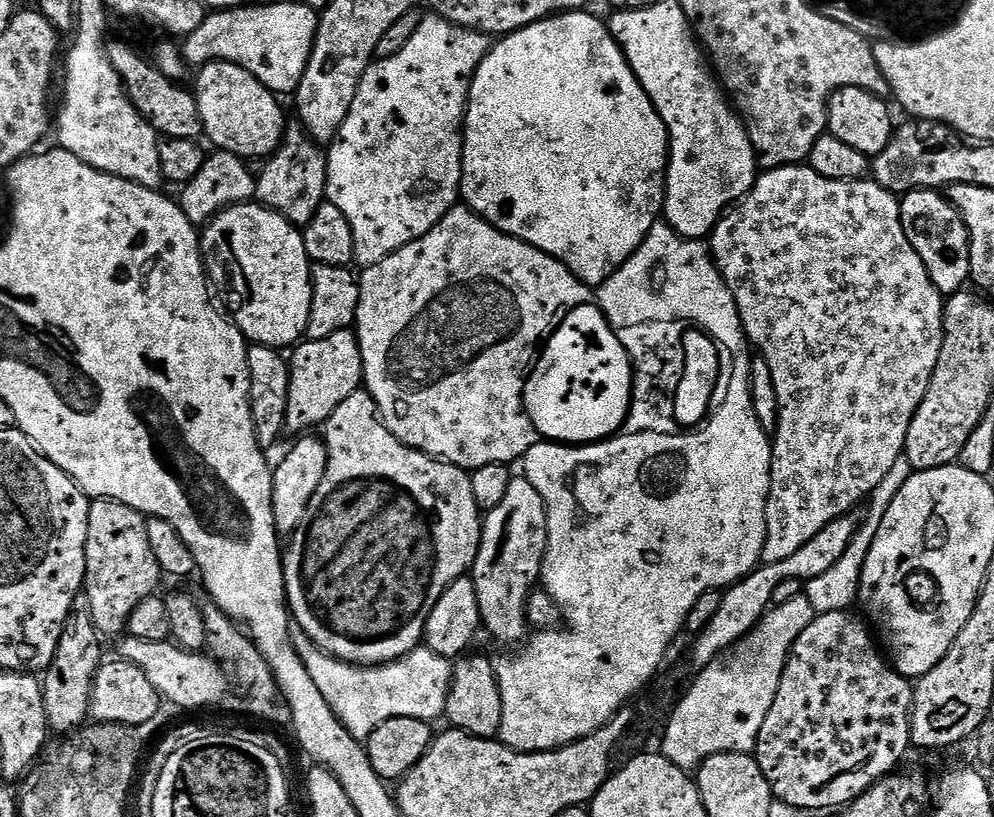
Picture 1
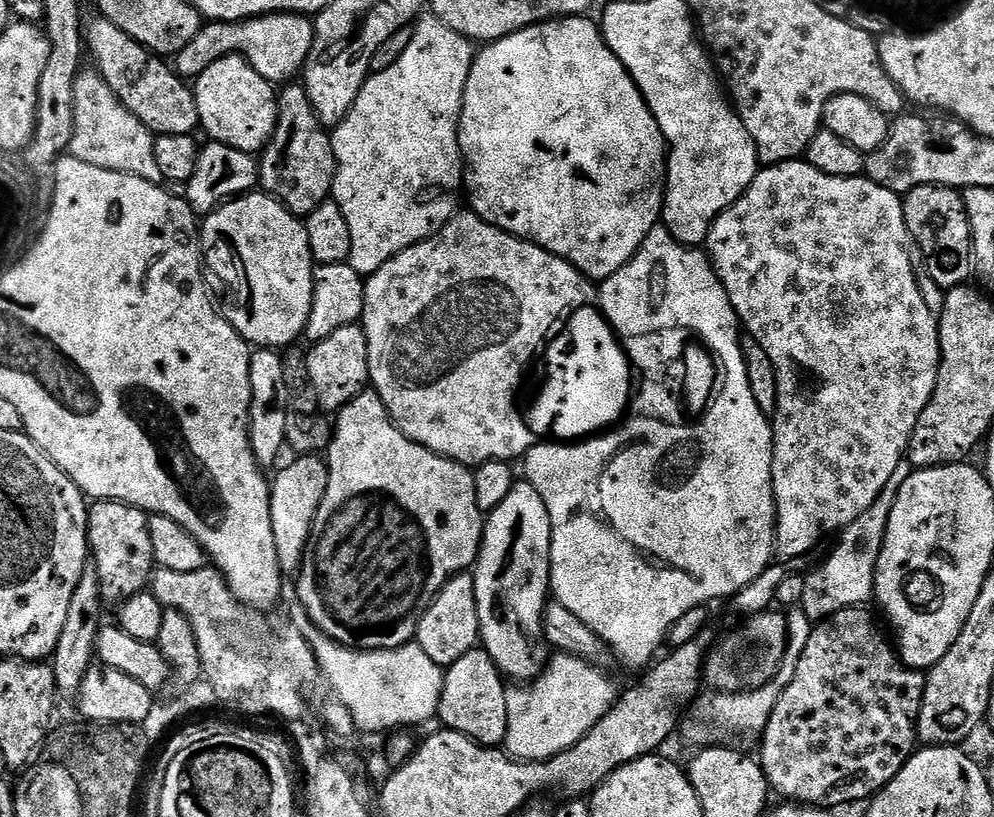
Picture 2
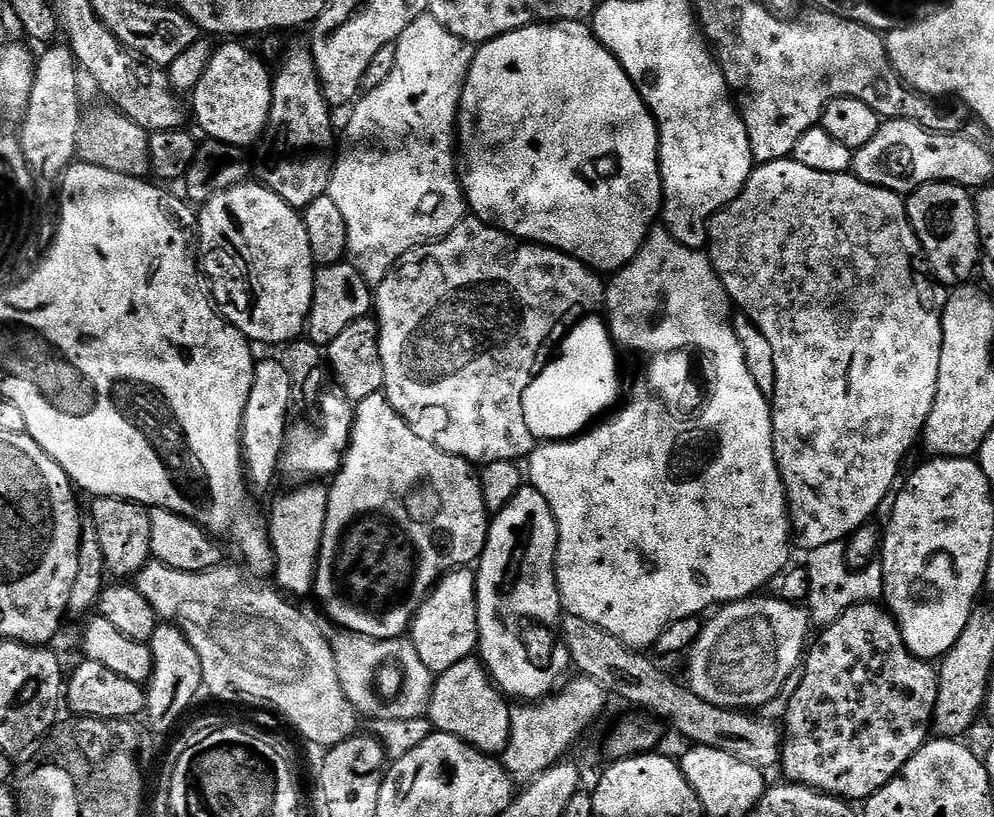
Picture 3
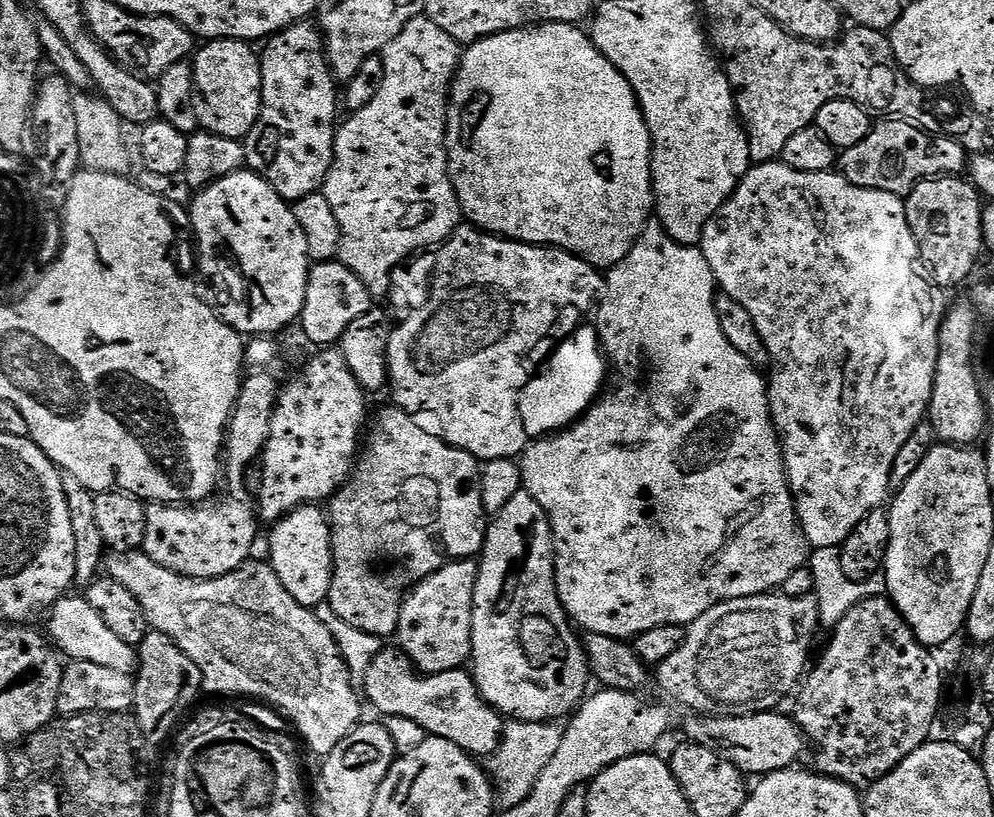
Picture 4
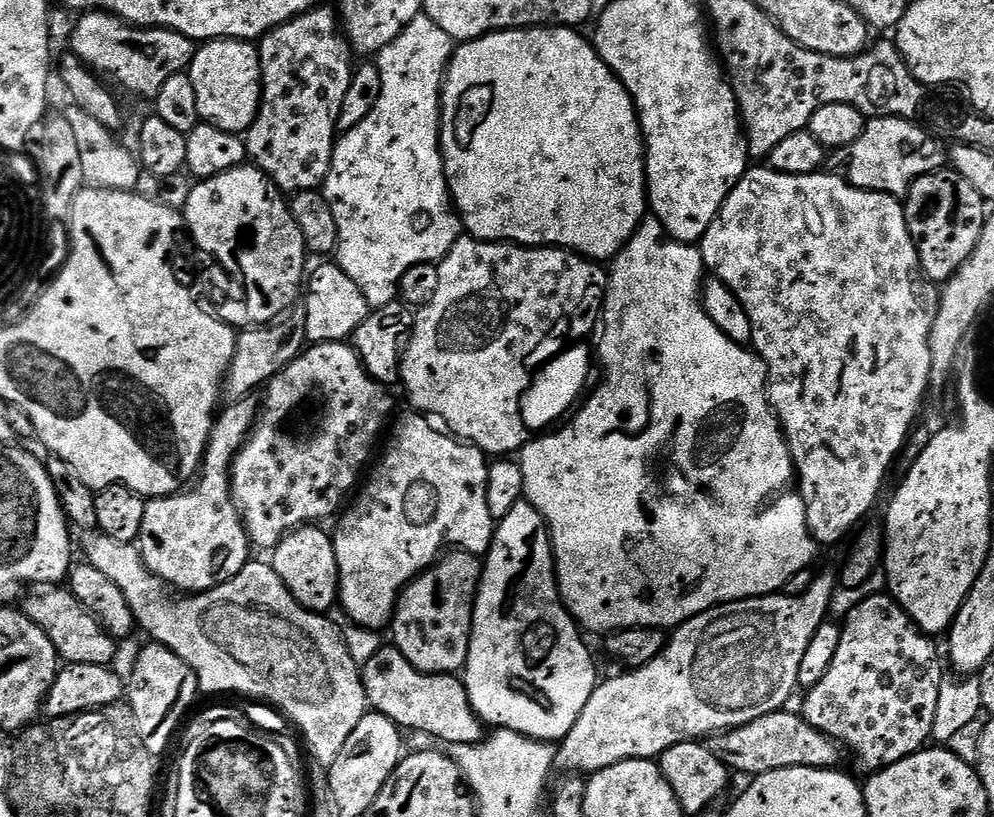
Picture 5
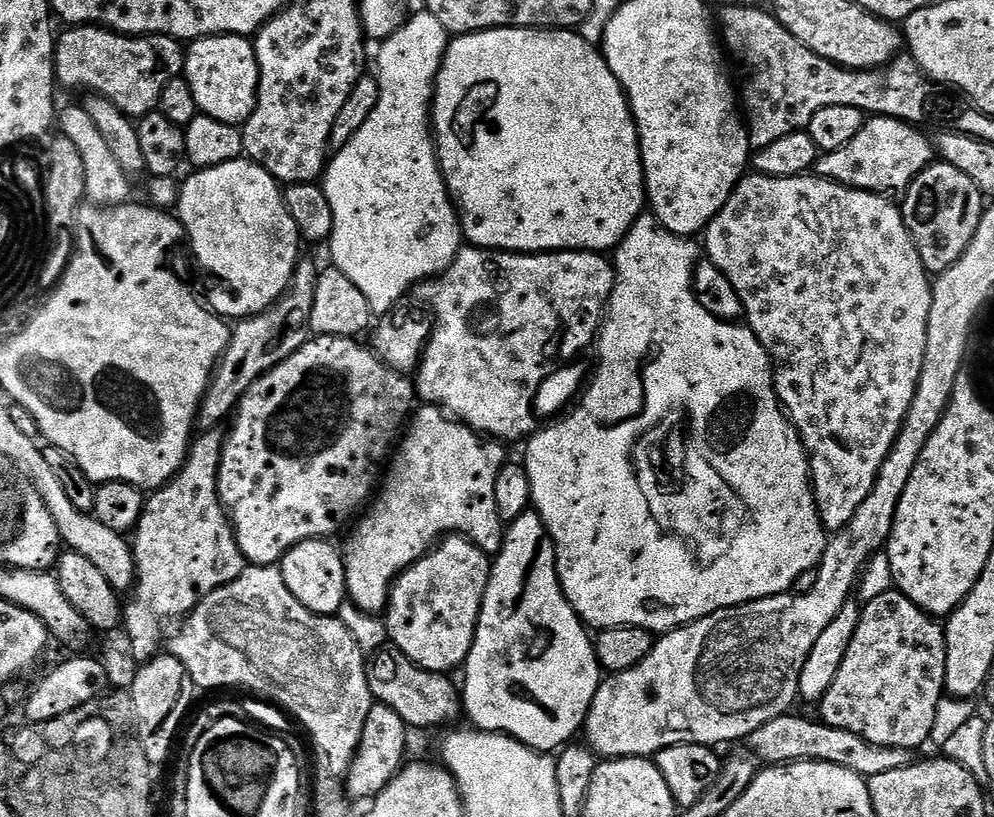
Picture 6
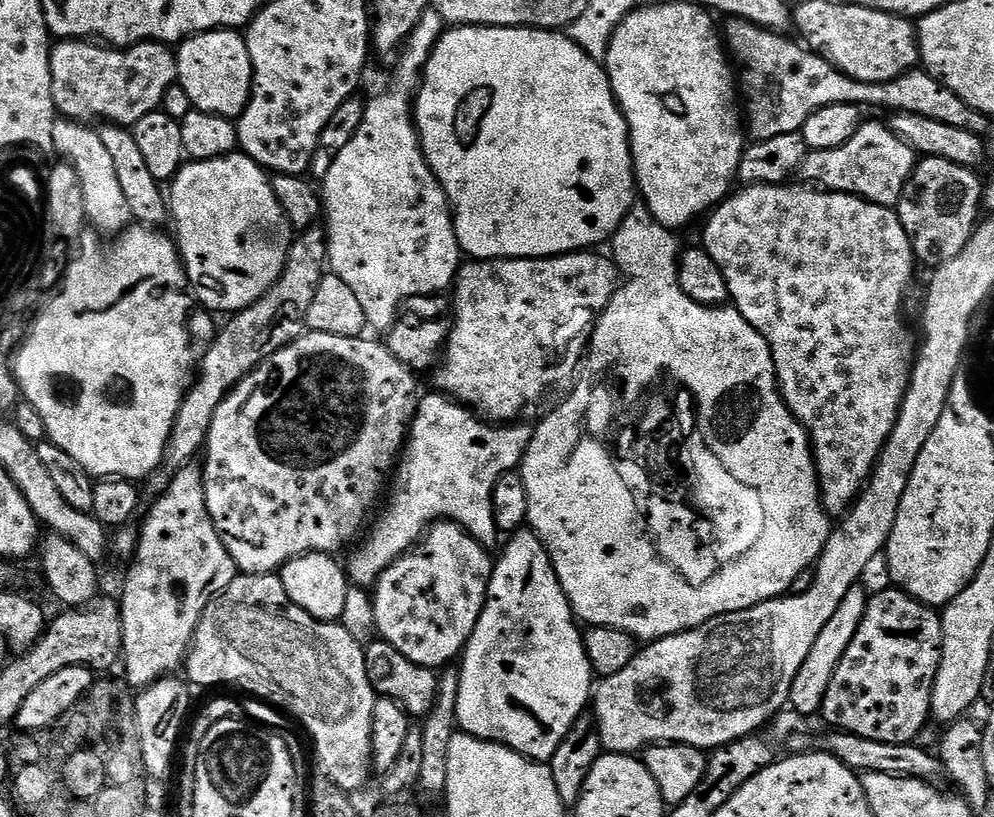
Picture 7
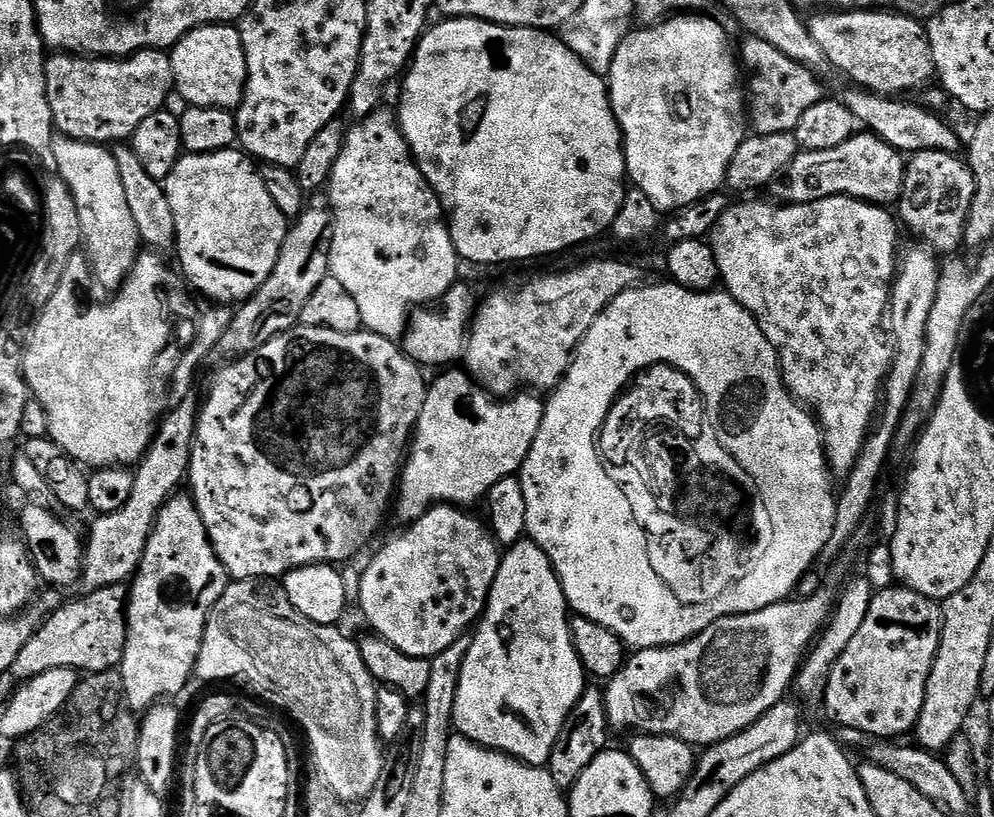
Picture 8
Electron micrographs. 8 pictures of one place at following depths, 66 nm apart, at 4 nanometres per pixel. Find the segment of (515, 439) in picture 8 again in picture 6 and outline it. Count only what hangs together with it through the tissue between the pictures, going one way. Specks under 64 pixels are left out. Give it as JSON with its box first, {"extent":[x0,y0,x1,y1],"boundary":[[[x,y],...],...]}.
{"extent":[342,406,506,613],"boundary":[[[420,406],[411,413],[399,444],[387,465],[386,475],[374,499],[367,505],[363,515],[355,521],[356,529],[354,524],[347,533],[348,541],[342,544],[348,587],[347,599],[351,603],[353,600],[364,612],[383,613],[387,609],[388,596],[392,592],[392,584],[396,577],[427,556],[441,538],[449,534],[465,536],[489,554],[499,552],[504,542],[505,529],[496,512],[494,498],[496,479],[506,463],[503,443],[489,442],[483,435],[449,418],[435,406]]]}

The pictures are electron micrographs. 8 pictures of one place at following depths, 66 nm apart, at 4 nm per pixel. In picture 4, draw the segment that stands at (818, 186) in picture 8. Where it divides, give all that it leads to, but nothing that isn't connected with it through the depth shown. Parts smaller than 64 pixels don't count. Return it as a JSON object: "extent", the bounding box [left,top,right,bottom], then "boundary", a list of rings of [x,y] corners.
{"extent":[838,118,970,197],"boundary":[[[884,118],[873,123],[870,134],[858,146],[843,149],[838,156],[838,172],[854,186],[882,190],[886,194],[907,197],[916,184],[935,176],[960,176],[969,167],[970,153],[959,140],[933,136],[906,120]]]}

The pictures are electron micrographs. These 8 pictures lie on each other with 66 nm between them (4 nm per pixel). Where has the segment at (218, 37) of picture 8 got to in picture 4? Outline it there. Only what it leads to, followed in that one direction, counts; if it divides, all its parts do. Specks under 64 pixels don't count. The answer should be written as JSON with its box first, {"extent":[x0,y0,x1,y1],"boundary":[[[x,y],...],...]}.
{"extent":[194,40,264,141],"boundary":[[[209,40],[203,46],[205,48],[201,47],[194,56],[195,110],[199,127],[222,138],[243,141],[255,126],[260,105],[264,103],[257,49],[243,40]]]}

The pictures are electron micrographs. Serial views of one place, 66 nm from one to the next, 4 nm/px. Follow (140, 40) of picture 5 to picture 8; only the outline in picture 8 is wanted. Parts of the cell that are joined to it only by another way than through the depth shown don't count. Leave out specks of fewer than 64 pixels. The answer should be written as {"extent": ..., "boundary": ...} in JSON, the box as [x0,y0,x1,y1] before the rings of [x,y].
{"extent":[44,50,174,146],"boundary":[[[164,50],[134,52],[127,58],[89,58],[83,54],[57,51],[45,59],[44,73],[46,98],[50,102],[55,131],[86,144],[112,146],[117,142],[131,141],[134,130],[138,130],[140,123],[150,118],[150,114],[161,111],[167,96],[174,90],[172,57]]]}

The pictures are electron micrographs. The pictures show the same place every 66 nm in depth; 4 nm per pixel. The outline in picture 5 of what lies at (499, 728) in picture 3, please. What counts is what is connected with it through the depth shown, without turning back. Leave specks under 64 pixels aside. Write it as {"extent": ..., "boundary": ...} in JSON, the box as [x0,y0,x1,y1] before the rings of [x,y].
{"extent":[362,647,486,746],"boundary":[[[377,647],[376,653],[367,657],[362,664],[364,689],[369,705],[375,711],[386,714],[386,718],[400,725],[401,729],[425,731],[426,734],[433,735],[436,741],[444,743],[445,740],[446,743],[452,744],[451,746],[479,745],[485,739],[486,725],[472,708],[463,679],[456,674],[419,672],[414,666],[410,666],[410,662],[406,662],[406,658],[396,647],[387,647]]]}

